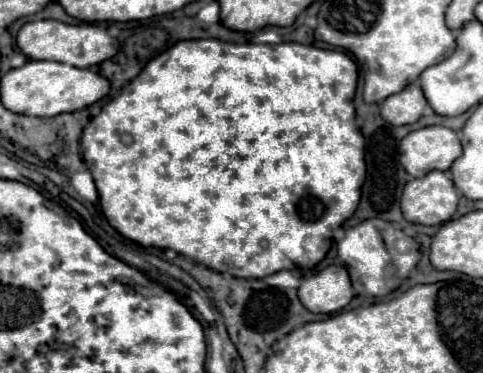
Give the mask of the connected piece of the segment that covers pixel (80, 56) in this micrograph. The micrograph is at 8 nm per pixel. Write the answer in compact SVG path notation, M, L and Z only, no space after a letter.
M36 20L26 22L16 38L18 48L30 58L30 60L56 60L62 64L70 64L76 68L90 68L96 66L114 52L118 52L118 44L102 26L96 24L64 24L58 20Z

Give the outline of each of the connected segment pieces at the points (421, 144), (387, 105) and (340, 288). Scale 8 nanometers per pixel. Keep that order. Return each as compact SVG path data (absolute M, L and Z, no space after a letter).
M426 126L410 132L400 142L400 164L414 178L432 170L448 170L462 154L460 138L444 126Z
M418 84L406 86L402 92L388 96L382 102L382 118L394 126L402 124L414 124L422 116L422 110L428 106L424 92Z
M332 264L320 272L302 276L298 298L314 314L334 314L346 308L354 298L348 270L342 264Z

